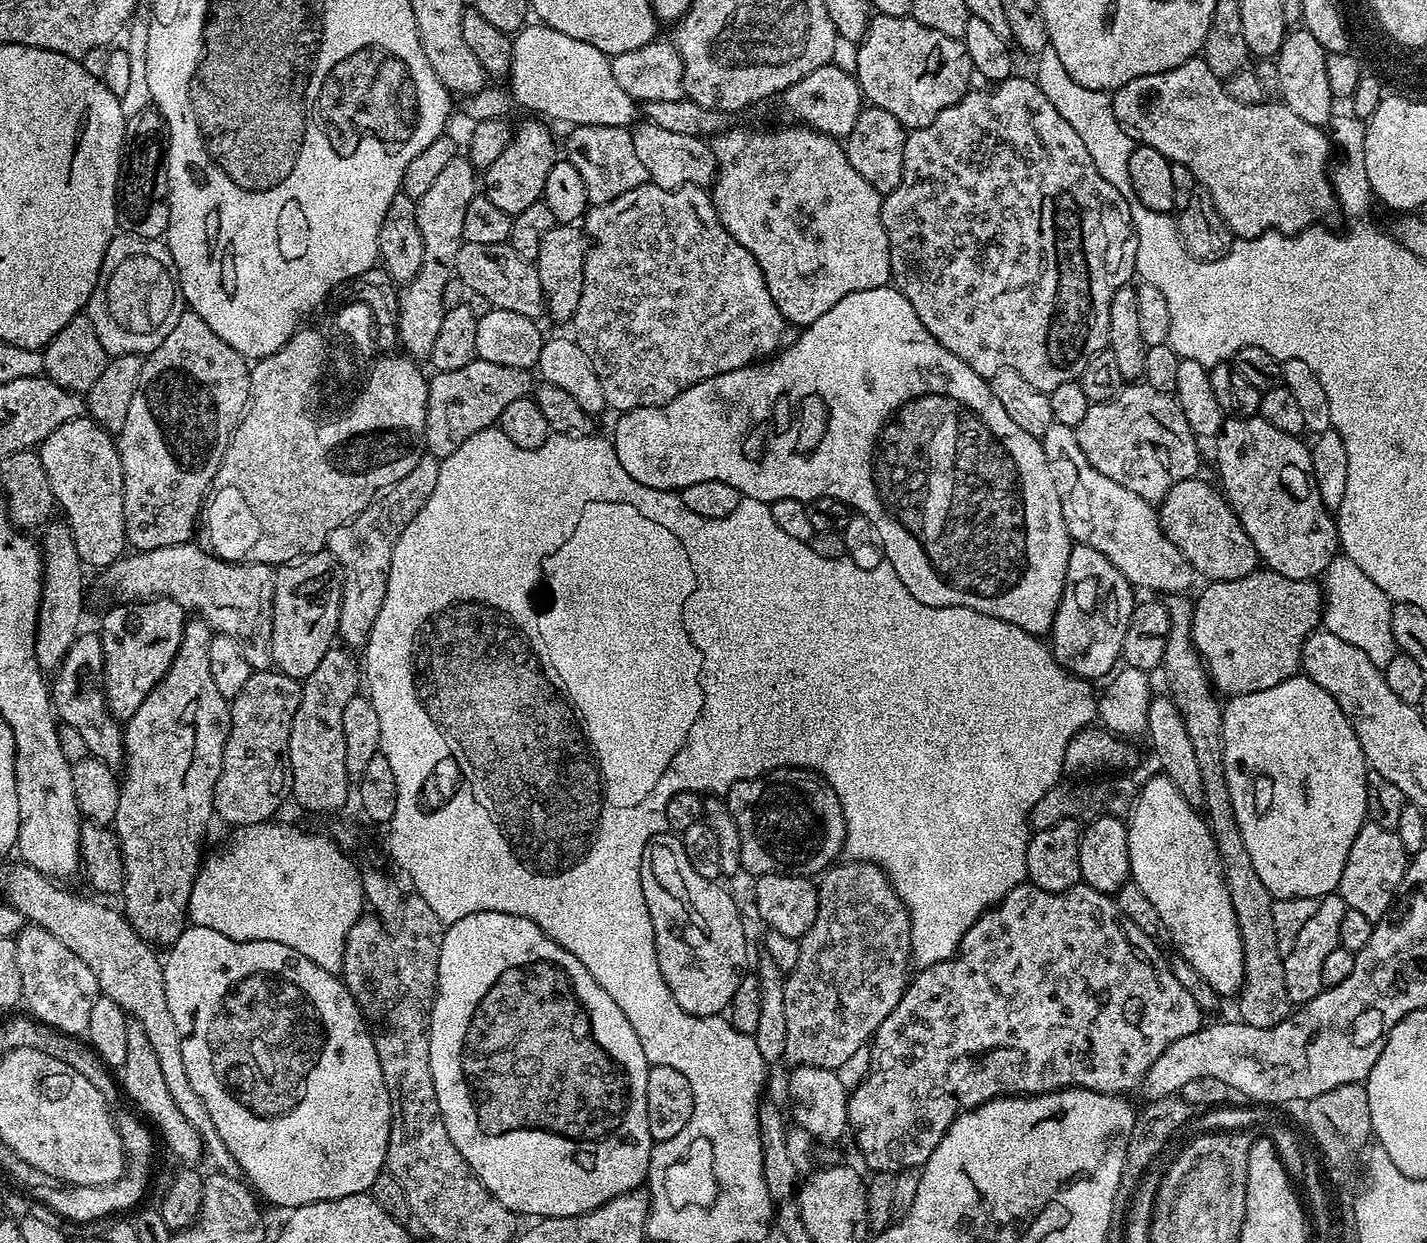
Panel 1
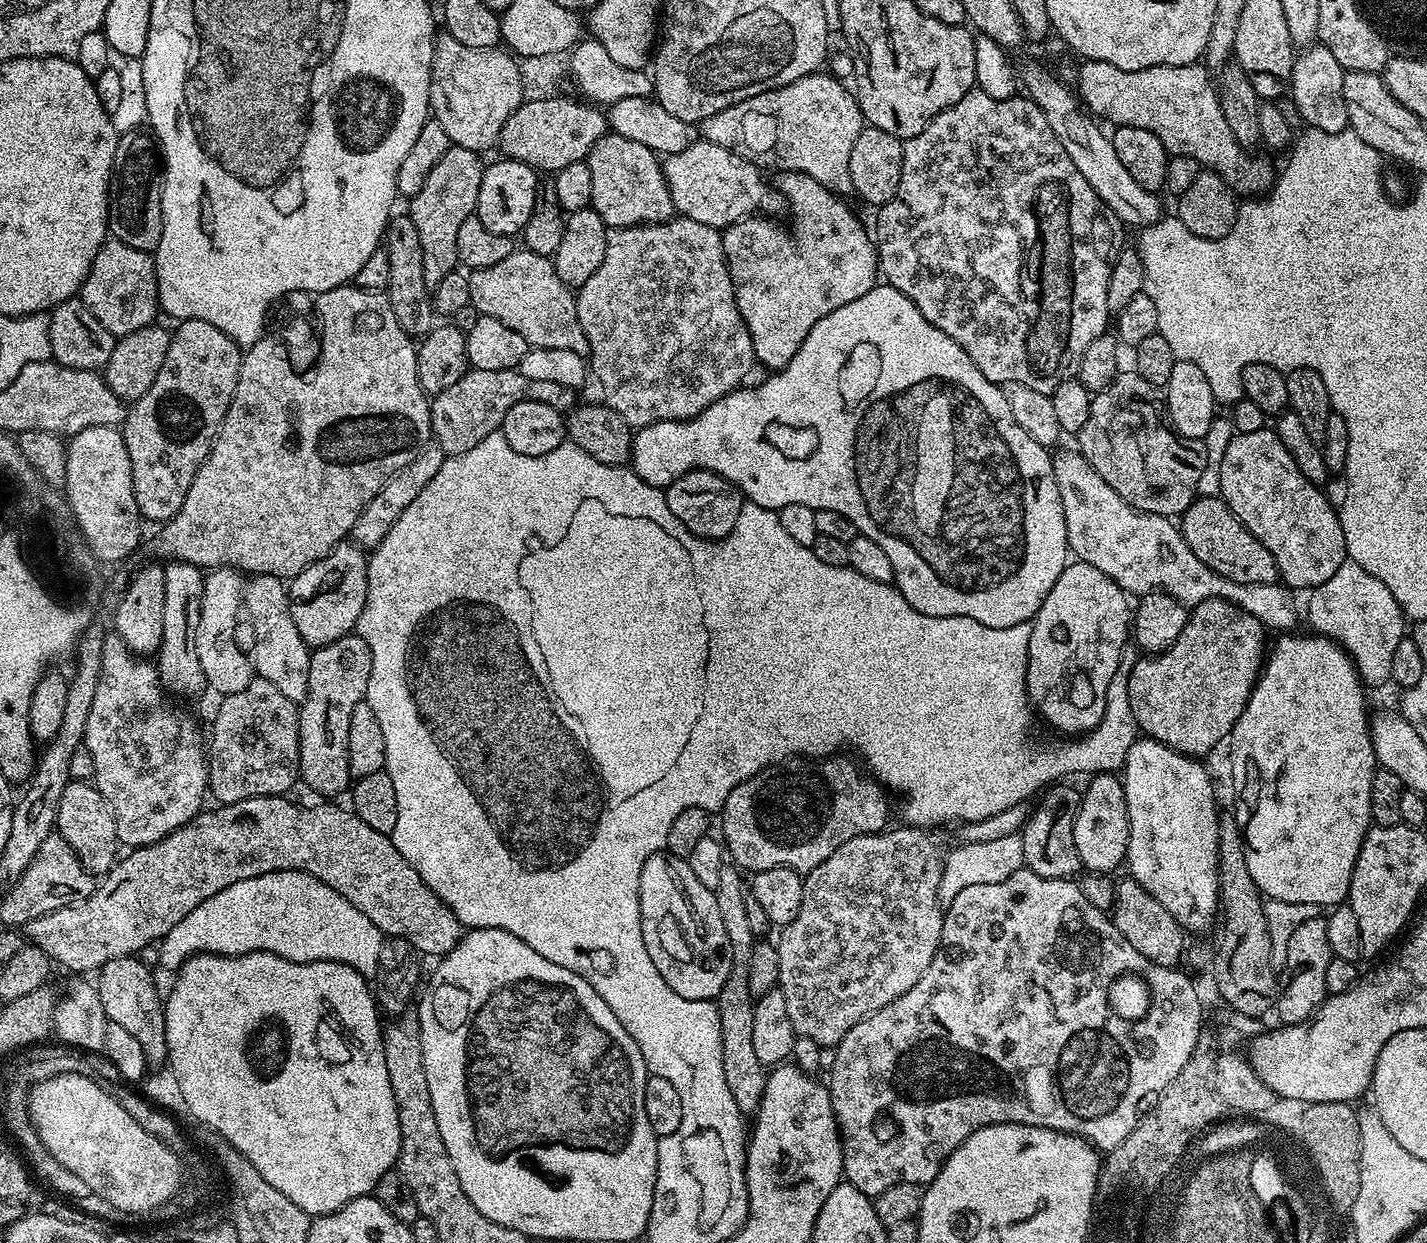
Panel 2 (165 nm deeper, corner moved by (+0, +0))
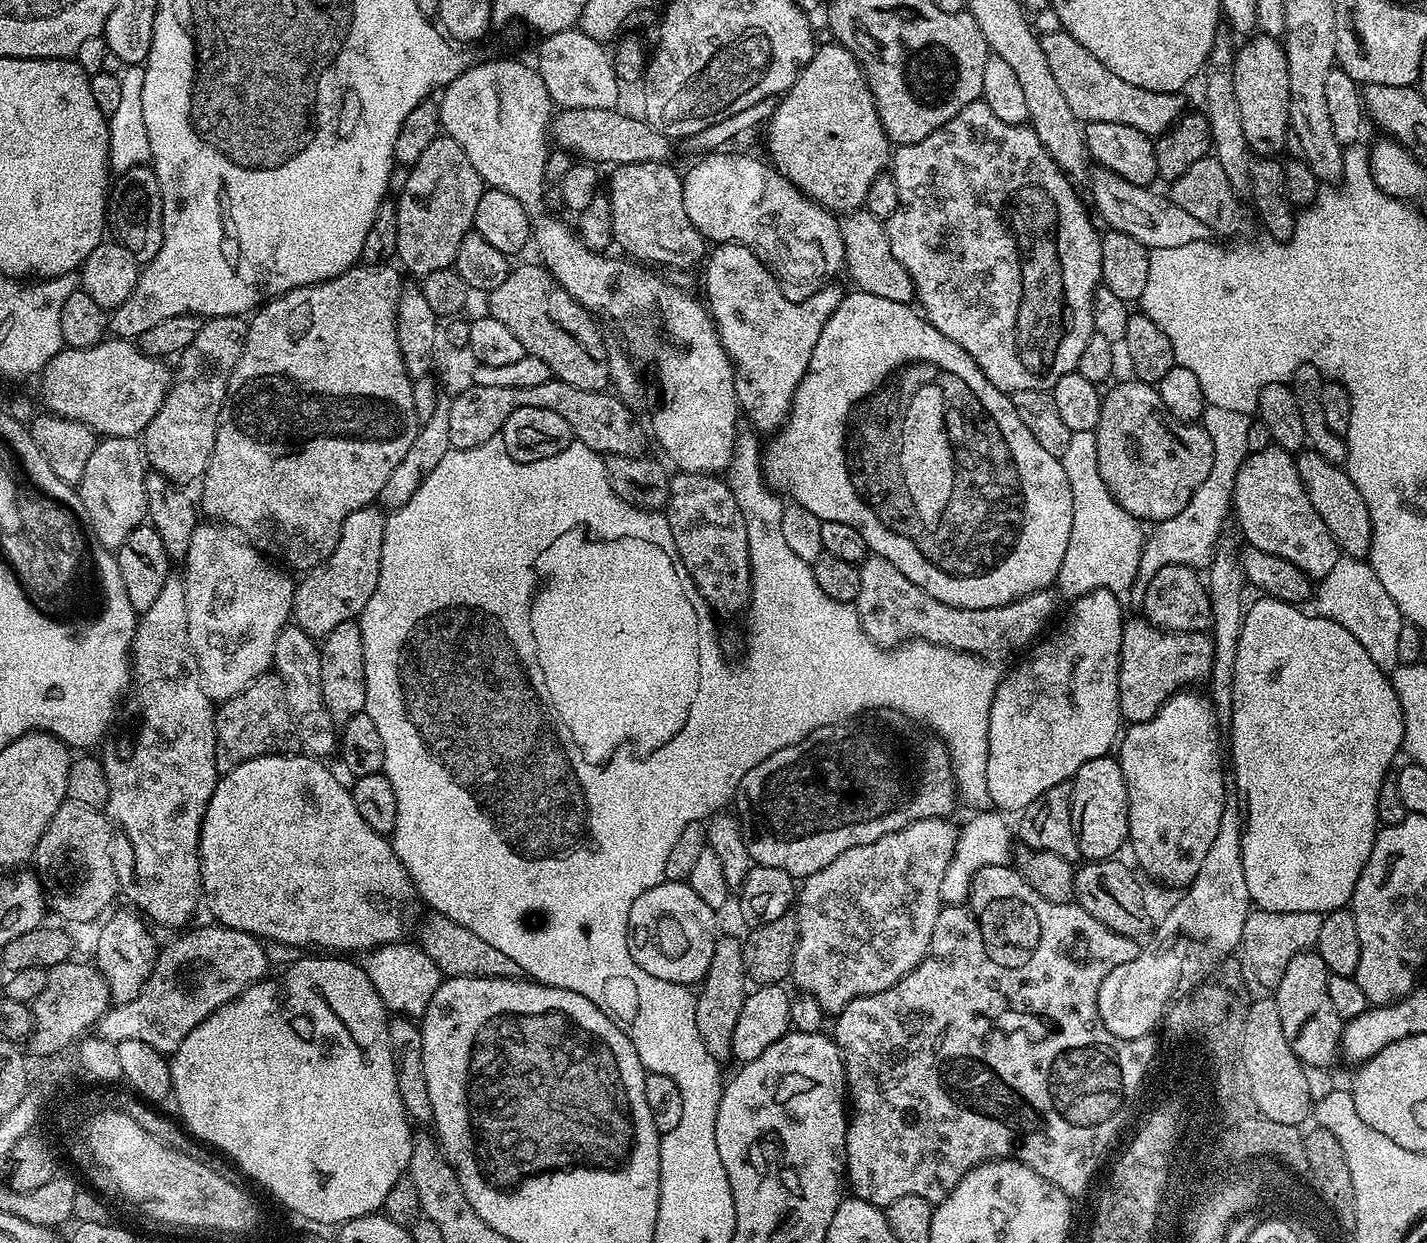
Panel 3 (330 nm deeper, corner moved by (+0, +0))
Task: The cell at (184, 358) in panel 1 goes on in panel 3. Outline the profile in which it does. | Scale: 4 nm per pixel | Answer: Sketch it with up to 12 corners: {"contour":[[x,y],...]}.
{"contour":[[213,316],[142,433],[147,467],[203,477],[248,329]]}

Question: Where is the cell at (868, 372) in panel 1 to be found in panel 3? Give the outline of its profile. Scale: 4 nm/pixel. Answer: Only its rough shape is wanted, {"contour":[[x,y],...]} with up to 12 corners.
{"contour":[[915,307],[822,326],[773,489],[946,606],[1051,589],[1060,457]]}

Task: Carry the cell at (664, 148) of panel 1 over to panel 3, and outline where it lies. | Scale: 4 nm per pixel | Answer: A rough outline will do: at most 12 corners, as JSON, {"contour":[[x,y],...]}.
{"contour":[[701,155],[682,198],[794,304],[845,267],[837,217],[767,163]]}

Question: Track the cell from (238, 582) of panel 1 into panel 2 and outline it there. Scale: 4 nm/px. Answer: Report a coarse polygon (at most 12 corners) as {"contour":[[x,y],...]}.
{"contour":[[253,575],[243,611],[256,631],[255,675],[303,702],[308,644],[294,626],[288,589]]}

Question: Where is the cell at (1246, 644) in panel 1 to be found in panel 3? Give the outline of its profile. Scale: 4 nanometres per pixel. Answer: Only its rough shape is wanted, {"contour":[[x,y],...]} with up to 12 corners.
{"contour":[[1125,619],[1120,714],[1141,724],[1212,674],[1212,637]]}

